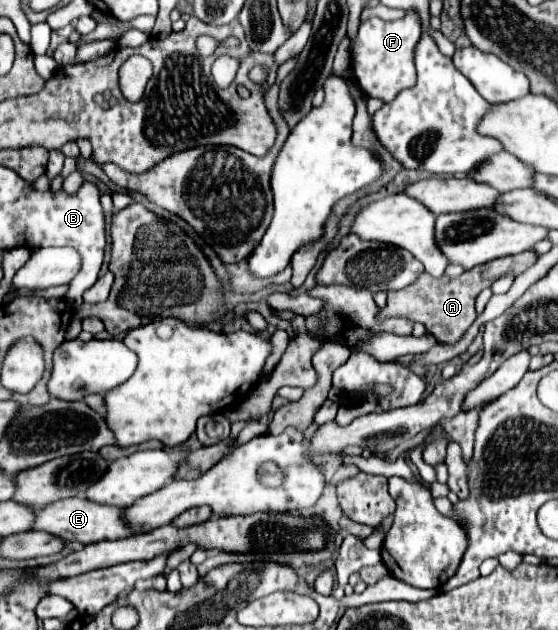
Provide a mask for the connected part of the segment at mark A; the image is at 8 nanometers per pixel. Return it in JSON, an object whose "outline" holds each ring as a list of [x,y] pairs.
{"outline":[[[526,251],[520,255],[500,257],[500,259],[484,263],[484,265],[472,267],[454,279],[450,279],[448,275],[442,275],[440,279],[430,279],[430,275],[424,271],[412,285],[408,285],[402,291],[396,291],[394,293],[396,301],[390,305],[390,309],[382,309],[380,315],[384,315],[384,317],[408,317],[412,321],[420,321],[426,325],[428,335],[432,335],[436,339],[436,343],[456,345],[476,319],[474,301],[476,301],[478,293],[484,287],[490,287],[506,271],[506,267],[516,269],[518,265],[524,265],[524,269],[526,269],[528,265],[532,265],[532,261],[536,261],[534,251]]]}

